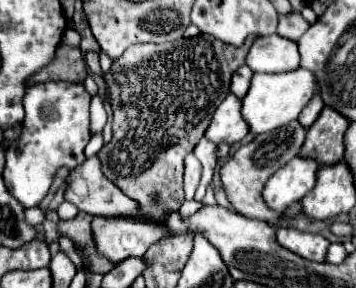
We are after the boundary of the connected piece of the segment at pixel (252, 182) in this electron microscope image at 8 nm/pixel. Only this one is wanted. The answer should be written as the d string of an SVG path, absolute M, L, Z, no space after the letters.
M290 122L288 126L272 130L272 132L264 134L264 136L256 136L252 142L244 144L240 150L234 152L234 156L220 170L220 176L222 176L222 184L224 184L224 190L226 190L226 196L228 196L230 204L234 206L234 210L238 214L248 216L248 218L264 220L264 222L268 222L274 228L278 228L278 224L284 218L294 218L294 216L302 214L302 204L292 204L292 206L288 206L288 210L284 210L280 214L270 210L266 206L264 198L262 198L262 190L264 190L266 180L278 168L282 168L286 162L290 162L294 156L298 156L300 148L304 144L304 136L306 136L306 130L298 122Z

